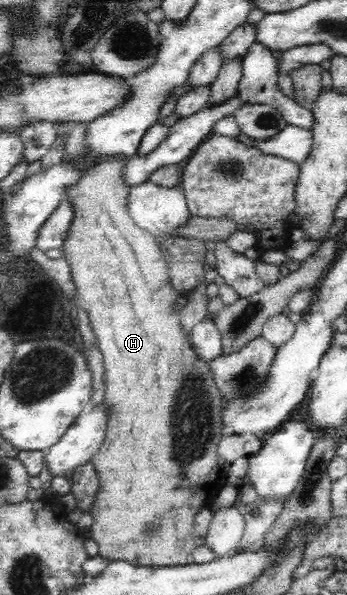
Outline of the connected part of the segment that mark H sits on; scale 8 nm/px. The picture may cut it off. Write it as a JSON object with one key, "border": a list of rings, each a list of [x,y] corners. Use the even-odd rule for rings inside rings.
{"border":[[[54,122],[56,130],[56,139],[60,137],[64,143],[63,163],[80,165],[80,180],[72,186],[64,188],[62,200],[72,202],[72,222],[60,248],[62,256],[68,263],[68,272],[74,283],[74,300],[79,301],[78,308],[81,307],[88,314],[90,326],[96,337],[96,343],[102,353],[104,360],[104,382],[105,396],[104,405],[108,407],[107,432],[103,437],[102,444],[97,453],[91,458],[92,464],[96,469],[99,478],[100,490],[97,494],[96,502],[89,514],[93,517],[91,526],[92,539],[99,546],[99,555],[107,560],[122,560],[132,563],[134,566],[174,566],[184,565],[191,561],[192,551],[197,547],[194,538],[197,536],[194,528],[194,519],[196,513],[204,507],[212,504],[213,495],[222,484],[226,483],[225,478],[225,461],[217,453],[220,439],[223,438],[224,419],[222,419],[223,396],[220,393],[210,369],[210,363],[200,359],[195,352],[194,345],[191,341],[190,332],[186,332],[181,325],[181,310],[177,306],[177,300],[182,294],[177,292],[169,284],[169,266],[161,251],[160,245],[156,239],[147,230],[140,228],[129,216],[127,207],[129,190],[123,181],[123,168],[128,164],[129,158],[116,157],[112,159],[94,159],[92,151],[87,148],[85,138],[87,137],[86,122]]]}

